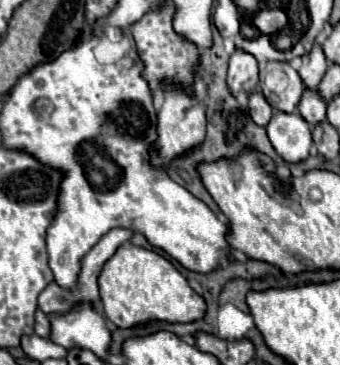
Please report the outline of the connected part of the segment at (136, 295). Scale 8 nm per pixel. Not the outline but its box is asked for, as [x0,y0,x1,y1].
[98,244,206,328]

